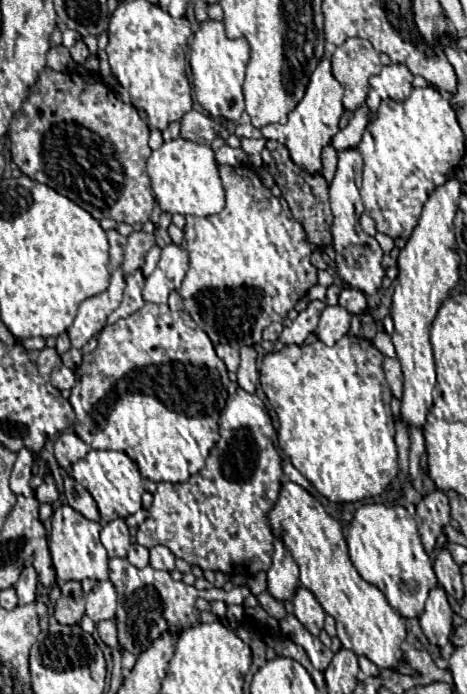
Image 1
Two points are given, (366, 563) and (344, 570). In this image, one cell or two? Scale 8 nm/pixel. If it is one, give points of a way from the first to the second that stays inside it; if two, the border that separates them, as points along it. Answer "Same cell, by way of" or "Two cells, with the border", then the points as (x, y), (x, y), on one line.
Two cells, with the border (344, 529), (349, 556), (354, 567), (356, 567), (356, 571), (368, 583), (376, 585), (386, 596), (390, 607), (395, 609), (405, 619)

